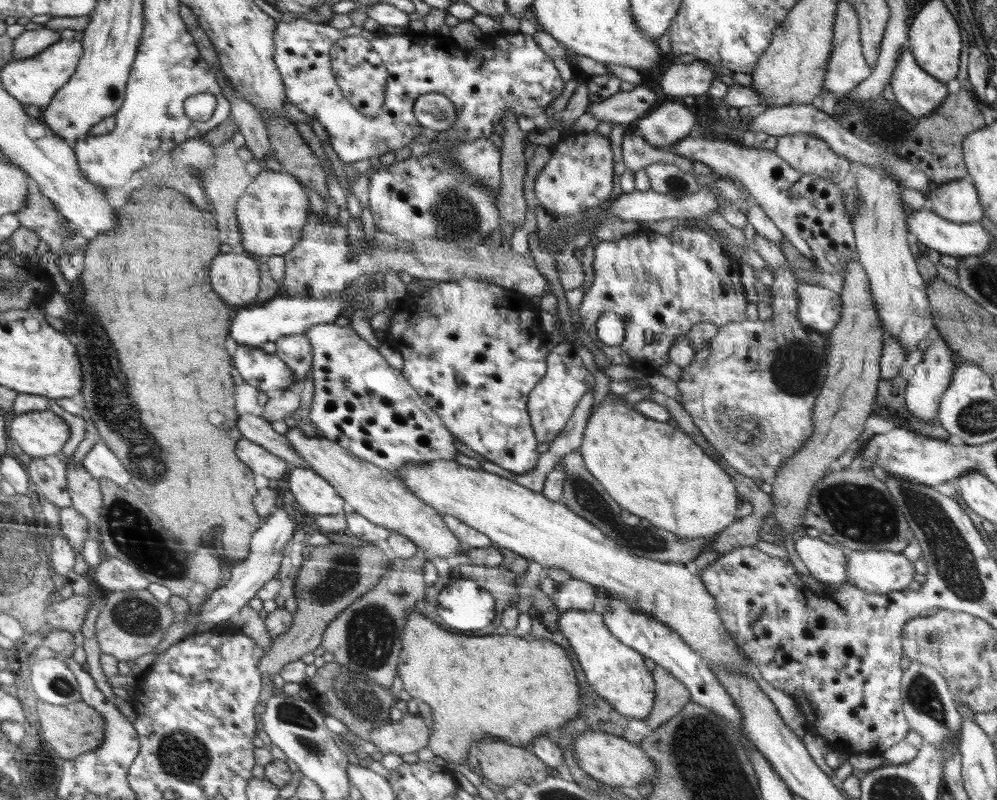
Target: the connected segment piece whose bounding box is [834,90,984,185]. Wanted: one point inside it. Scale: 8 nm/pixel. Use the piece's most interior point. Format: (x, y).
(933, 144)

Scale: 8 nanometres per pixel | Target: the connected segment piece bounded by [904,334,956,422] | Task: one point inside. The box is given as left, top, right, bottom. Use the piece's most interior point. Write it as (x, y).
(931, 377)

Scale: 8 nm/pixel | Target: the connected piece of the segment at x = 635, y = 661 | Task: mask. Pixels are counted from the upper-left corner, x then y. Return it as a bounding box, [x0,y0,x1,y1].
[558,609,655,720]

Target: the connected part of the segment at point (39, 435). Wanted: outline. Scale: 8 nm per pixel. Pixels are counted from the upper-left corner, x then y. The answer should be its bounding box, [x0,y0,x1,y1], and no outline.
[10,410,72,458]

